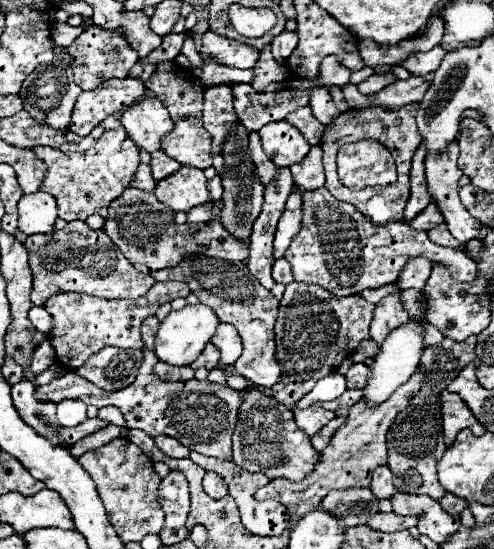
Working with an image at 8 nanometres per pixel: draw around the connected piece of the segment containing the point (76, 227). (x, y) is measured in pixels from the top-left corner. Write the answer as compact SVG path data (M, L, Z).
M80 220L68 222L66 228L54 230L52 234L32 234L26 238L24 246L30 254L30 268L34 276L34 290L30 298L36 306L42 306L52 294L66 290L110 300L136 300L156 282L152 276L130 266L104 230L90 230L88 224Z

